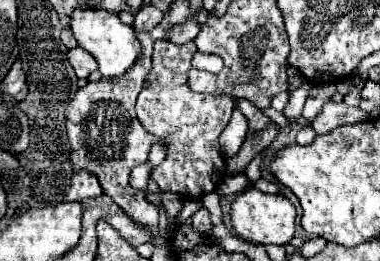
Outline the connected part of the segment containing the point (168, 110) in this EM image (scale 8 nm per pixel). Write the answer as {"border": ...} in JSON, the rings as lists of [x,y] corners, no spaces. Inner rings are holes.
{"border":[[[159,40],[153,50],[153,66],[145,78],[143,90],[137,98],[137,118],[145,130],[163,138],[167,144],[167,158],[153,170],[151,178],[159,190],[175,192],[185,198],[203,198],[213,192],[225,176],[225,158],[219,148],[219,134],[227,126],[233,110],[233,100],[225,96],[199,96],[187,86],[187,72],[191,58],[197,52],[195,42],[173,46]]]}

